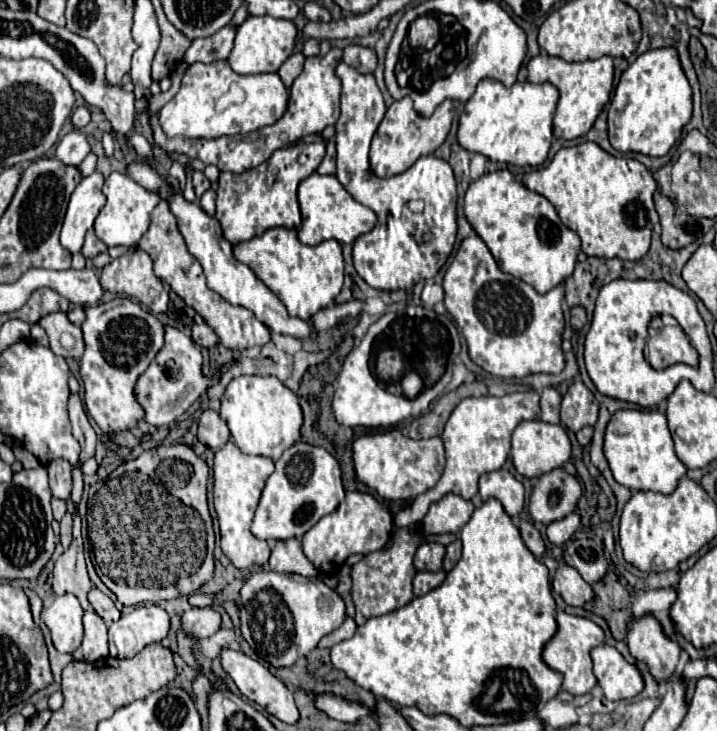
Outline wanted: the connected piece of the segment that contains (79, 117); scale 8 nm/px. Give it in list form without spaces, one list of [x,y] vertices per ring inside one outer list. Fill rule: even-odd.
[[[86,105],[76,107],[74,113],[72,113],[72,123],[74,123],[74,127],[78,127],[78,129],[86,127],[86,125],[90,123],[90,109],[88,109]]]

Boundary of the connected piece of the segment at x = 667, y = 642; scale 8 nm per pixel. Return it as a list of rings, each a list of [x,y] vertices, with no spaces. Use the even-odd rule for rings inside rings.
[[[644,615],[632,619],[626,641],[632,657],[646,663],[656,681],[664,681],[676,671],[680,645],[664,633],[664,627],[656,617]]]

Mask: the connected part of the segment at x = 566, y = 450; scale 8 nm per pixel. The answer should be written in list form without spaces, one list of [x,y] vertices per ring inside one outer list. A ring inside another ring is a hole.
[[[522,421],[512,433],[512,465],[522,477],[540,477],[556,467],[562,467],[570,459],[570,439],[560,425],[550,425],[544,421]]]

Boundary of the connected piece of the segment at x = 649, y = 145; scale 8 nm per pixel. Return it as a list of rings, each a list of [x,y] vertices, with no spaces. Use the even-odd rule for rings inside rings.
[[[674,47],[650,49],[638,55],[636,61],[620,77],[620,83],[614,91],[614,97],[610,101],[610,111],[608,111],[608,139],[610,145],[620,153],[634,151],[650,157],[662,157],[680,139],[682,129],[690,121],[690,117],[692,117],[692,89],[680,67],[676,49]]]

